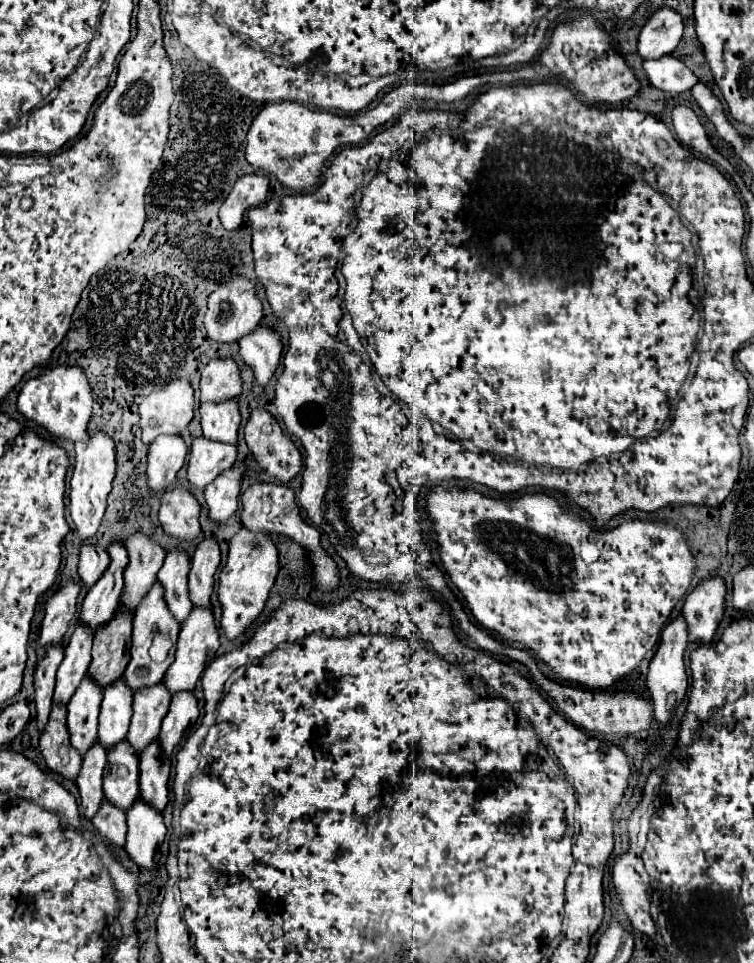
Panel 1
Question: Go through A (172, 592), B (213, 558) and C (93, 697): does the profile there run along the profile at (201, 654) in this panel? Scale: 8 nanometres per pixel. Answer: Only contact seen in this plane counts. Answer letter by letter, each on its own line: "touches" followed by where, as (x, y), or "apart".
A: touches (186, 617)
B: touches (202, 607)
C: apart

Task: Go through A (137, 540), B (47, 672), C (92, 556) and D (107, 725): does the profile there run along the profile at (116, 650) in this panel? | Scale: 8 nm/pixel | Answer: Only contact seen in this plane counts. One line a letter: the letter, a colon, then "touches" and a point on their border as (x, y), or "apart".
A: touches (126, 609)
B: apart
C: apart
D: touches (112, 683)

